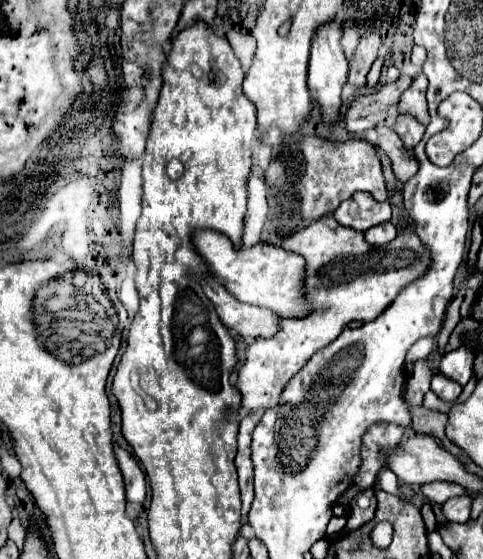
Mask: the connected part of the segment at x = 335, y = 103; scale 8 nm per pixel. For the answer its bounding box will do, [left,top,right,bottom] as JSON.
[309,18,347,124]

